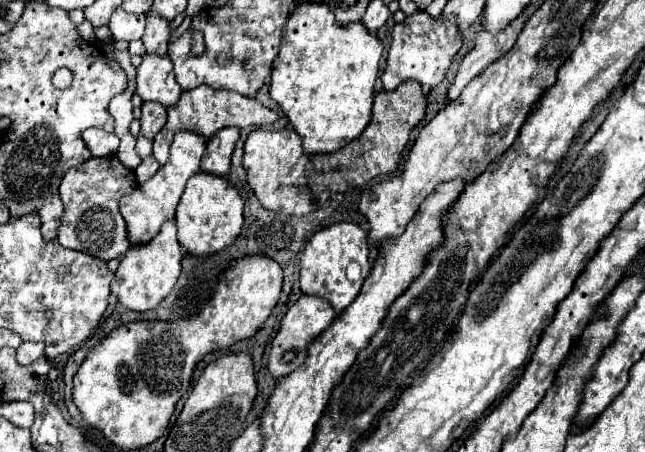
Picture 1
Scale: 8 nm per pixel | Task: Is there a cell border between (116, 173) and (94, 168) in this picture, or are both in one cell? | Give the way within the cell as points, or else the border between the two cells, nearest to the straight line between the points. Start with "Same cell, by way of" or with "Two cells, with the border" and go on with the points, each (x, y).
Same cell, by way of (103, 174)

